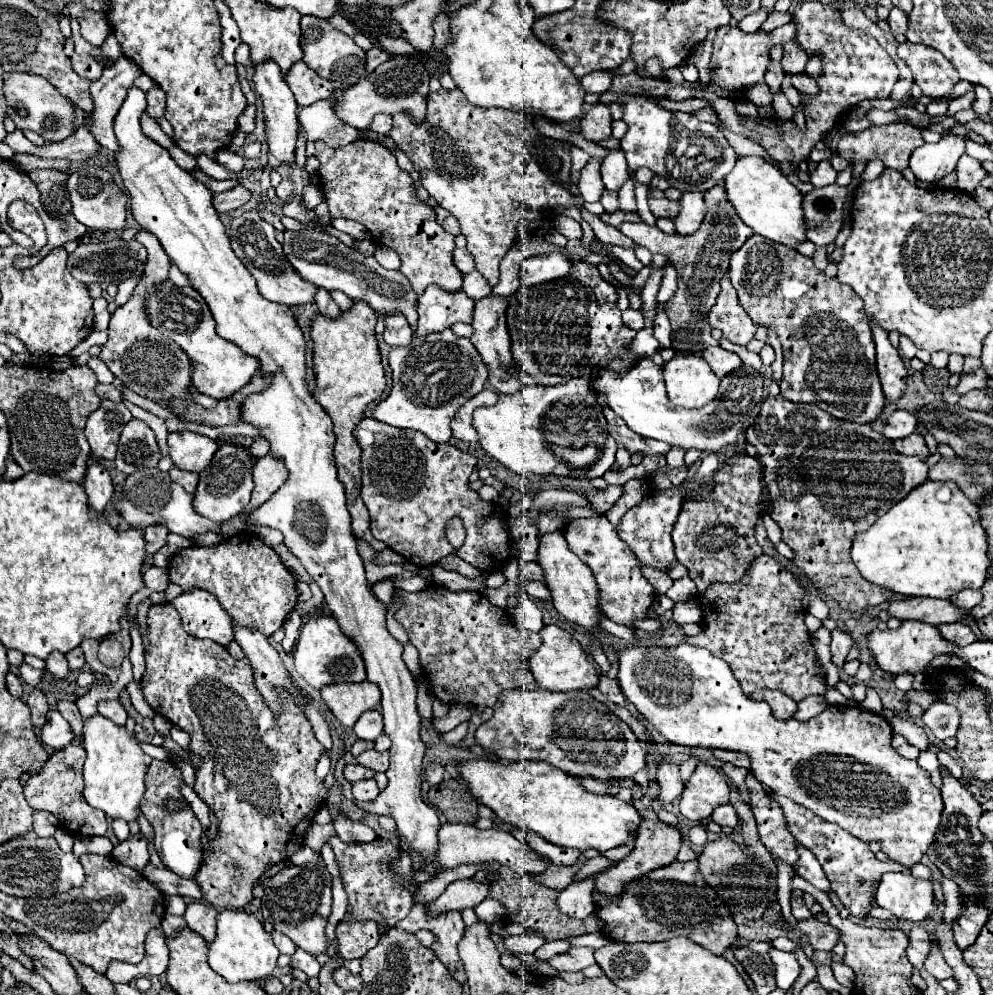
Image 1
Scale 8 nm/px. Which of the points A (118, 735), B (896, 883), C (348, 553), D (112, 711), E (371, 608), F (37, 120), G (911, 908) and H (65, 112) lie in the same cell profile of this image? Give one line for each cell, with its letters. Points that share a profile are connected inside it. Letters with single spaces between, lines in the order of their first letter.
A
B G
C E
D
F H

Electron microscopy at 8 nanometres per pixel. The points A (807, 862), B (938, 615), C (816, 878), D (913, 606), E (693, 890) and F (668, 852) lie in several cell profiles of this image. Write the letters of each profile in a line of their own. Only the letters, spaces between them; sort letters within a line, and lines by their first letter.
A C
B D
E
F

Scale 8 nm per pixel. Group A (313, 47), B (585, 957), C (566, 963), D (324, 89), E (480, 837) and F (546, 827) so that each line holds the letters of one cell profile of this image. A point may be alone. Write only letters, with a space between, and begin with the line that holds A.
A
B C
D
E
F

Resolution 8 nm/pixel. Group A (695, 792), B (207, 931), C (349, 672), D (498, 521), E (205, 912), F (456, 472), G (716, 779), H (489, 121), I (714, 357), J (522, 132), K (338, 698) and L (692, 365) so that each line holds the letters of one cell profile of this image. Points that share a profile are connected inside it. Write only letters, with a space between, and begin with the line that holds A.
A G
B E
C
D F
H J
I
K
L

